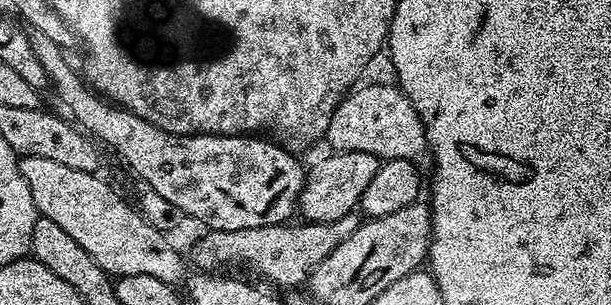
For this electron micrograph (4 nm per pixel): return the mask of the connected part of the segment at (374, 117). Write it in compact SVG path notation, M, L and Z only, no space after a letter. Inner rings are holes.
M366 84L351 89L338 103L329 122L329 128L324 135L328 140L331 151L342 153L344 151L364 152L374 155L381 161L388 159L417 159L417 155L425 153L426 130L419 120L419 114L412 103L407 100L399 87L388 84Z

